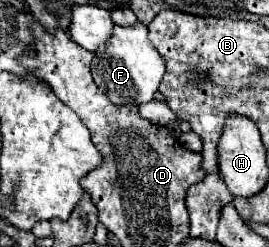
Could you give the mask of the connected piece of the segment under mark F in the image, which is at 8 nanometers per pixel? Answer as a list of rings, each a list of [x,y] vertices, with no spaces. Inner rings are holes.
[[[137,22],[135,26],[113,26],[113,34],[107,40],[107,46],[97,50],[93,56],[91,74],[95,84],[111,98],[111,102],[125,104],[125,100],[133,100],[143,104],[153,100],[165,74],[165,62],[147,40],[147,26]]]

